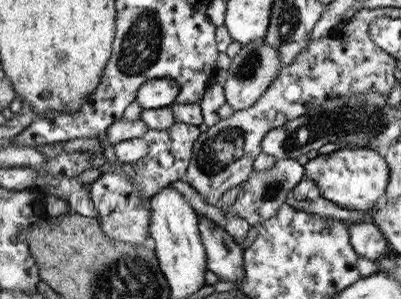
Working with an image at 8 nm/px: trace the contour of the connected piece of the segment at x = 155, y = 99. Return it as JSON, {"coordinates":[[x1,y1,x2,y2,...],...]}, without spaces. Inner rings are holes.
{"coordinates":[[170,78,148,80,138,89,137,103,143,110,170,107,175,103,180,88]]}

